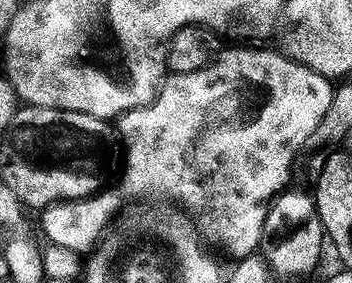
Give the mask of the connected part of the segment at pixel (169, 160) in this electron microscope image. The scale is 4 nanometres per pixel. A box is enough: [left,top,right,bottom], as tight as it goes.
[41,50,335,260]

